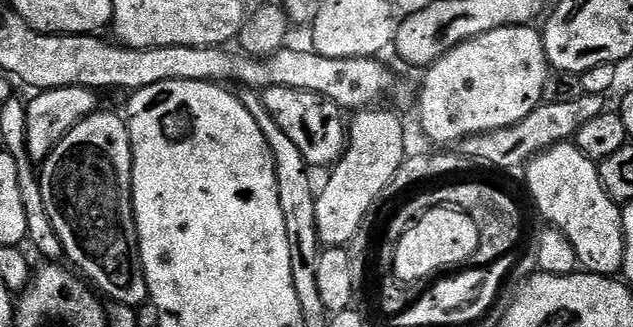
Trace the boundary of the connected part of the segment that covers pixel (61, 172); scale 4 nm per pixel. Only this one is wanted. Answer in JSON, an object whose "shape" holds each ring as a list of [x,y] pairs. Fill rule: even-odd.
{"shape":[[[101,109],[79,121],[79,125],[75,125],[75,129],[71,129],[71,133],[67,133],[67,137],[63,137],[63,141],[59,141],[59,145],[55,145],[55,149],[43,160],[39,174],[43,205],[47,205],[47,217],[51,217],[55,233],[59,233],[65,259],[106,300],[136,308],[146,302],[149,290],[133,212],[133,146],[126,120]]]}

